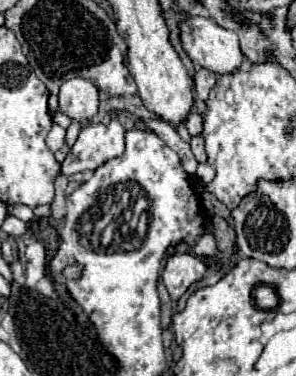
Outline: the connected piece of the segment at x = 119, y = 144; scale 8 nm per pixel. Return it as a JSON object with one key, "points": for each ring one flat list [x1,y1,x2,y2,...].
{"points":[[118,118,102,124,90,124,80,130,76,144,70,148,62,162,62,174,72,176,76,172,96,170,104,162,122,156,124,152,124,128]]}

